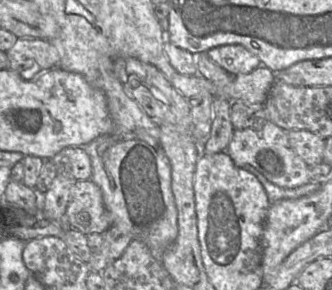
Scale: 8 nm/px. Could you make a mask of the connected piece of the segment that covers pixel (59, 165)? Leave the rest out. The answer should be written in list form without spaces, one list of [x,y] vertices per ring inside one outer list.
[[[67,147],[51,158],[57,172],[77,181],[92,177],[91,159],[84,147]]]

